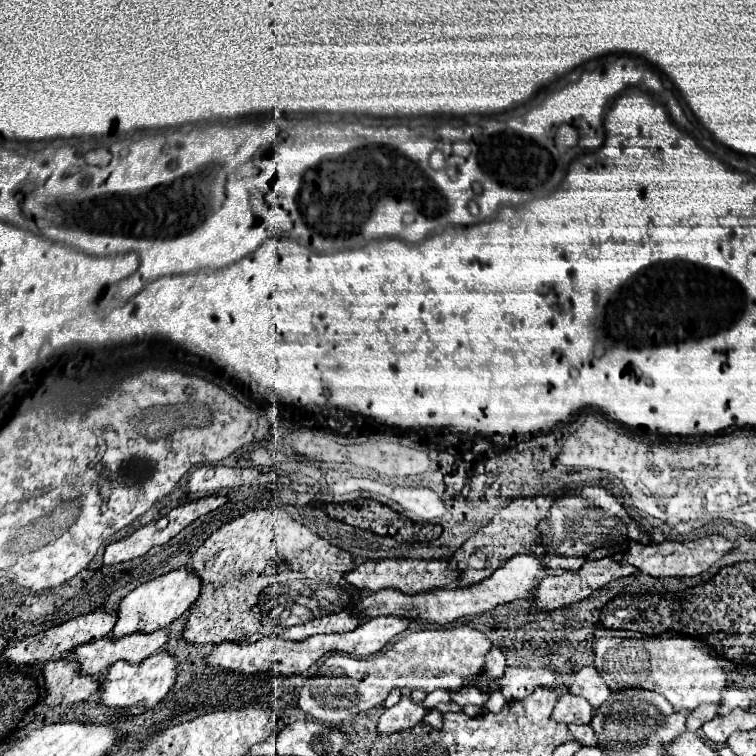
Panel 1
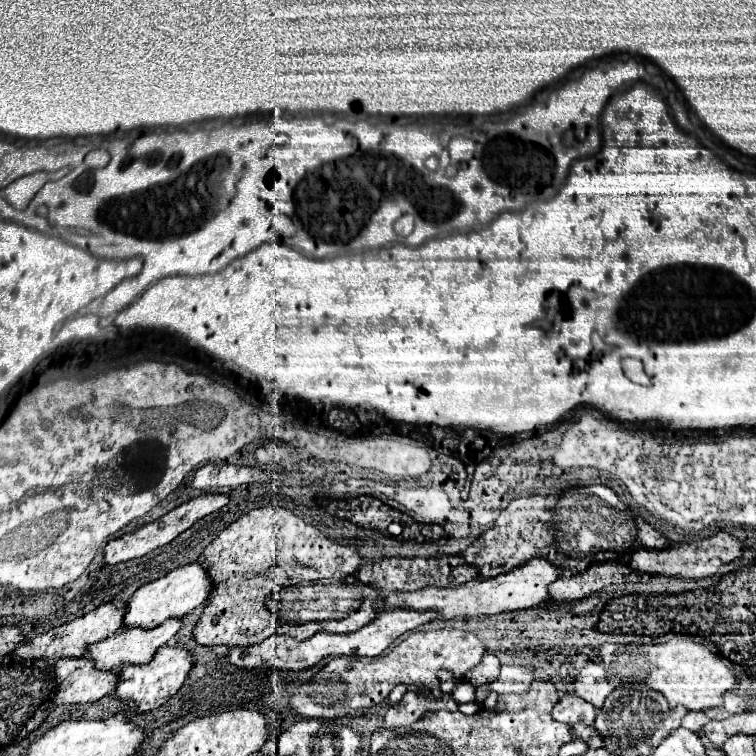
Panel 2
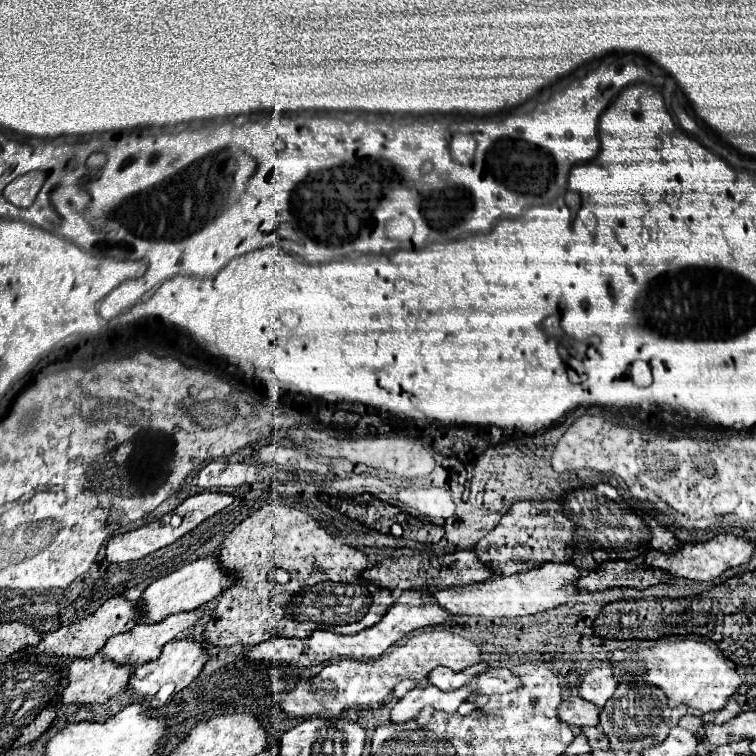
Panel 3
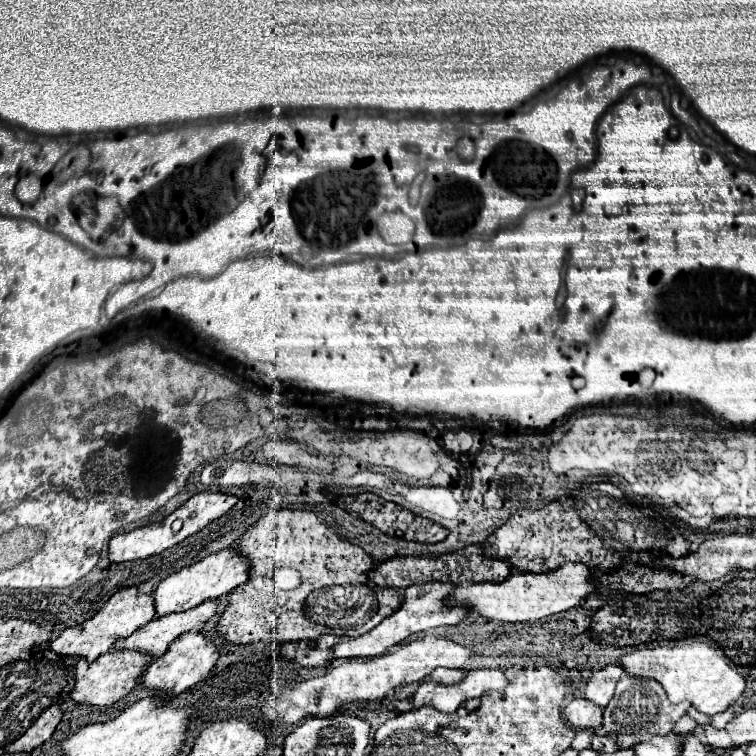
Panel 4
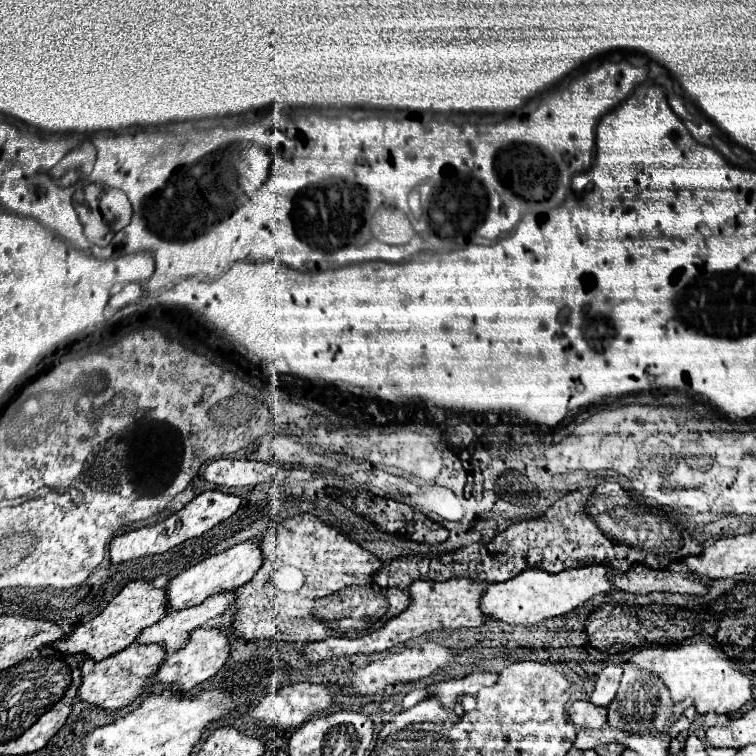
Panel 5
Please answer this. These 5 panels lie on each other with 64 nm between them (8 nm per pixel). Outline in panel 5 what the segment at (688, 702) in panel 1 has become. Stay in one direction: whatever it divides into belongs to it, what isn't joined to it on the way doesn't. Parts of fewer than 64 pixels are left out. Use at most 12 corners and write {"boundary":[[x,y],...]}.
{"boundary":[[720,644],[650,646],[626,664],[662,678],[674,702],[732,714],[752,680]]}

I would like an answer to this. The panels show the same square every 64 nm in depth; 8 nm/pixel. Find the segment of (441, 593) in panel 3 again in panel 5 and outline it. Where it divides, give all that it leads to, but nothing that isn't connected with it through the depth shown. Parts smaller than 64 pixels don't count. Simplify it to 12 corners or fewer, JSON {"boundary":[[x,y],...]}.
{"boundary":[[604,566],[524,570],[486,584],[480,608],[508,624],[562,616],[614,590]]}

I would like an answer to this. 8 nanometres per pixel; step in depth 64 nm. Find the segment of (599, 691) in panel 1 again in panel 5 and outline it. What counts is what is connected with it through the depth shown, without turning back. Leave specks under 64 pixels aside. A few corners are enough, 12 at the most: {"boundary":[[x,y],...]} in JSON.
{"boundary":[[606,666],[594,684],[590,702],[608,706],[618,690],[622,668]]}

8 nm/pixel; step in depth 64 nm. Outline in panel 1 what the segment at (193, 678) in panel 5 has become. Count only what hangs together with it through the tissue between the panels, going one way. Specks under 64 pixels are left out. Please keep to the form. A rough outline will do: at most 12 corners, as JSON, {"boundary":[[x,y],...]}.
{"boundary":[[166,652],[98,676],[98,704],[140,714],[176,678]]}

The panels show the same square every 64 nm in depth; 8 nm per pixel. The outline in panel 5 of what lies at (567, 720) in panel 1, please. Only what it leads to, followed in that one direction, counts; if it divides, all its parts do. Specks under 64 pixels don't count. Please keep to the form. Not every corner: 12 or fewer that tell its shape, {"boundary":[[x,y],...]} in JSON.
{"boundary":[[572,702],[568,716],[580,728],[602,728],[606,708]]}

